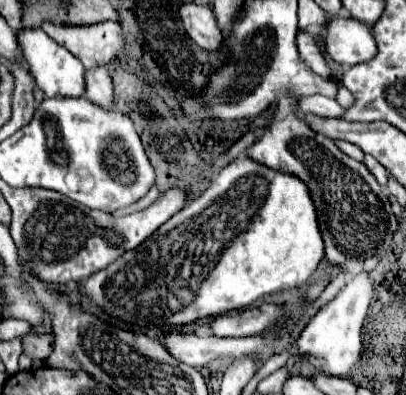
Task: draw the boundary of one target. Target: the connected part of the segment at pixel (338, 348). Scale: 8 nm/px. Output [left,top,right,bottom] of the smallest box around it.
[297,271,373,375]

